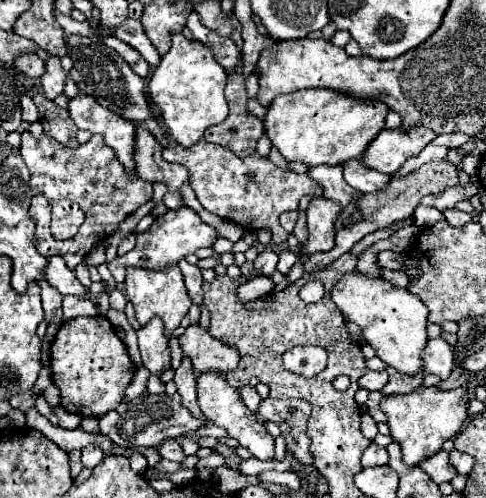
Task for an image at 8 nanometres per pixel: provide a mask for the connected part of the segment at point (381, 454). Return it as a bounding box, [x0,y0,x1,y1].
[361,442,387,466]

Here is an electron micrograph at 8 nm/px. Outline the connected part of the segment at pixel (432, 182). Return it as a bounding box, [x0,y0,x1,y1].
[305,160,457,270]

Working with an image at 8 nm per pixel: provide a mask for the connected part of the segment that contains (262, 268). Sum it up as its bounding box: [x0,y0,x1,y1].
[253,250,277,276]

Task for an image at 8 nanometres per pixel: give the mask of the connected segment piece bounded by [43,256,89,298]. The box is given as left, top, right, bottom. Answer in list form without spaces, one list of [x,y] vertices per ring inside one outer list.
[[[53,256],[47,262],[47,270],[43,270],[43,274],[47,274],[47,282],[57,288],[61,294],[73,294],[77,298],[87,298],[87,288],[75,278],[75,272],[71,272],[65,266],[65,260],[59,256]]]

